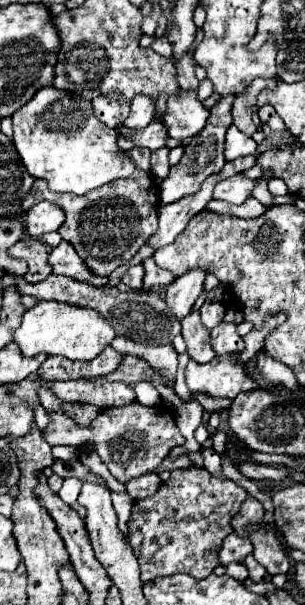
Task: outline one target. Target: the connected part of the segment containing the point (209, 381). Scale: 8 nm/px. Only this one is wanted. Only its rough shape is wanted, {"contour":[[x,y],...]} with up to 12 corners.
{"contour":[[239,352],[209,364],[189,360],[191,392],[235,398],[259,384],[247,376]]}

